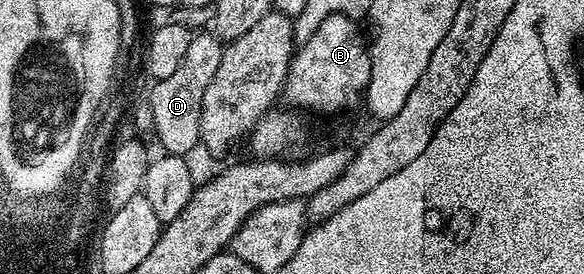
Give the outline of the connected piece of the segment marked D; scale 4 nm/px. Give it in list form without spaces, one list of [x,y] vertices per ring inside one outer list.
[[[213,33],[195,34],[192,45],[188,45],[188,53],[184,53],[184,61],[169,77],[157,80],[148,91],[148,119],[154,122],[154,131],[158,134],[161,150],[168,155],[189,156],[189,151],[199,146],[200,113],[202,112],[202,98],[212,85],[212,77],[216,77],[216,69],[220,69],[223,40]]]

